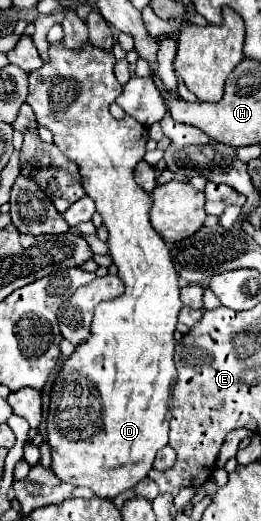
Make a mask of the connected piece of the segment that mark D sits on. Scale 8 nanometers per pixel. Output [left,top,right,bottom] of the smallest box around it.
[27,42,183,498]

